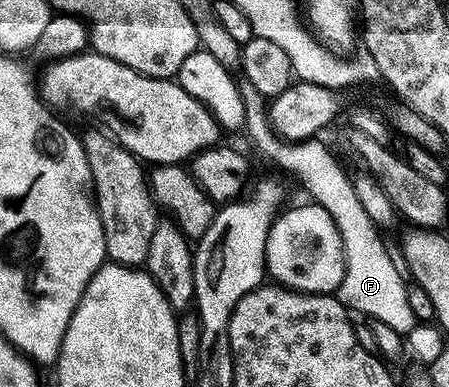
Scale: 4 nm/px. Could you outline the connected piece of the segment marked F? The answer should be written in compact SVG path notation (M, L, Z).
M248 115L246 125L256 144L281 168L287 172L296 172L303 179L312 201L333 216L337 222L337 230L343 235L343 245L347 255L347 273L343 284L339 287L337 299L352 313L367 316L368 321L385 322L390 329L407 338L415 329L417 321L413 310L409 307L408 281L397 274L396 267L388 252L388 245L383 244L384 233L365 214L361 202L355 193L355 181L341 165L335 161L335 156L319 141L312 138L302 142L284 142L277 138L268 117Z

